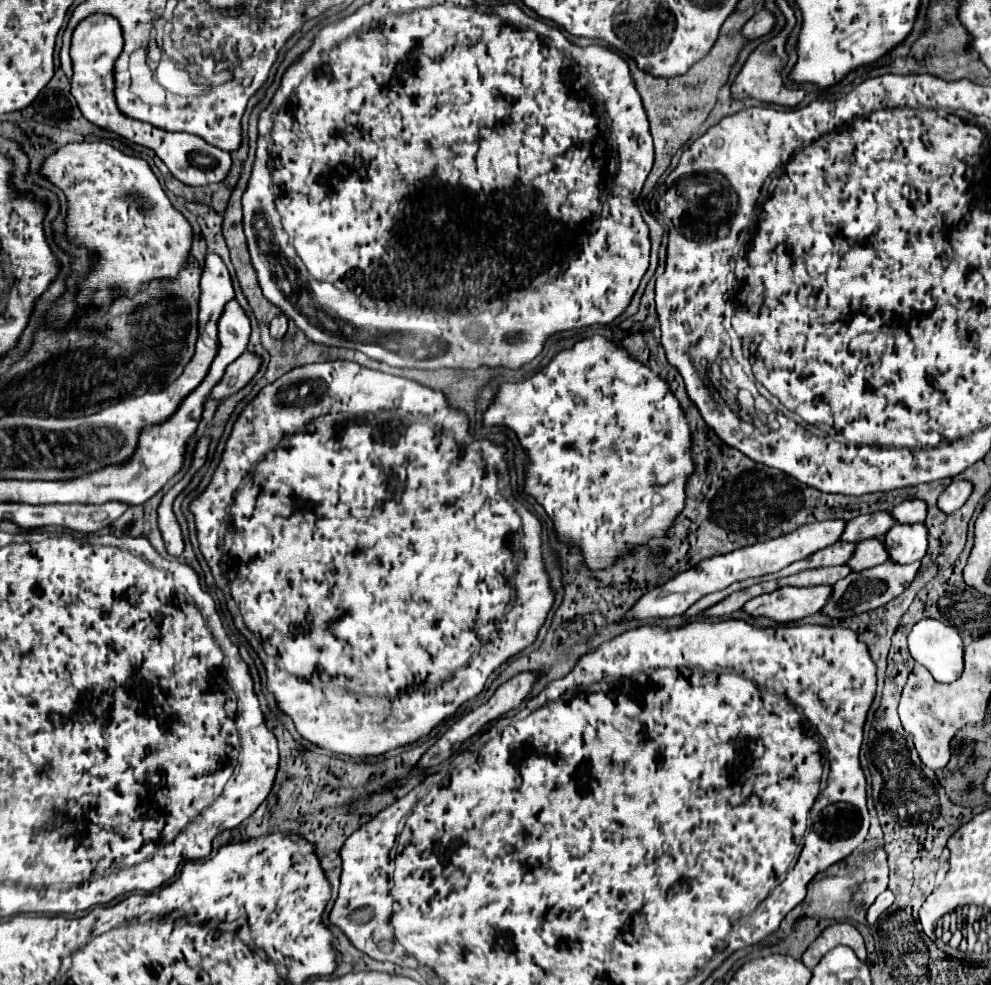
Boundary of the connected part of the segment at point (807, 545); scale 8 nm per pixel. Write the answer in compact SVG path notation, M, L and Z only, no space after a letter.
M823 520L823 522L813 522L813 524L805 524L803 528L797 528L795 532L747 546L747 548L739 548L735 552L723 554L723 556L715 556L711 560L703 560L703 564L697 564L695 568L675 576L675 580L669 580L667 584L647 592L635 606L633 610L627 614L627 618L671 618L671 616L681 616L687 612L689 606L693 606L697 600L701 600L707 594L719 592L727 586L731 586L733 582L741 582L747 578L757 578L757 576L765 576L765 574L773 574L779 572L781 568L797 562L797 560L805 560L807 556L833 546L841 540L841 534L845 532L845 520Z

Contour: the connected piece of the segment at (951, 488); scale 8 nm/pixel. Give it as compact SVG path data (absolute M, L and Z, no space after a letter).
M955 480L955 482L951 482L945 488L945 492L939 496L937 504L939 504L939 508L943 512L953 514L953 512L957 512L967 502L967 498L971 496L971 492L973 492L973 484L971 482L967 482L967 480Z

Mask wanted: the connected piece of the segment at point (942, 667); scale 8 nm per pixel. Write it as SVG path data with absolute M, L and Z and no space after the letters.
M933 618L919 620L909 634L909 652L937 682L951 684L963 672L961 638L953 626Z

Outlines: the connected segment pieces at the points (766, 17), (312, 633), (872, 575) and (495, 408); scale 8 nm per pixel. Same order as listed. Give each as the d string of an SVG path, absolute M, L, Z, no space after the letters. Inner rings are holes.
M761 10L761 12L757 12L751 18L751 22L745 24L743 32L747 34L749 40L755 40L755 38L761 38L761 36L767 36L773 28L775 28L775 16L773 16L773 12Z
M335 360L313 364L313 368L303 368L303 378L279 378L277 382L265 386L257 394L257 398L241 412L227 440L221 464L213 474L211 484L203 494L199 494L191 502L201 552L213 570L217 586L227 592L225 582L229 580L231 594L243 614L245 626L257 638L255 648L263 658L271 692L277 696L281 710L293 718L297 732L305 740L317 744L319 748L347 756L379 756L391 748L415 742L417 738L429 734L433 726L449 718L465 700L477 696L495 668L499 668L507 658L519 654L521 650L525 650L529 644L535 642L537 632L553 606L553 592L549 590L549 578L543 570L541 560L541 522L516 500L513 504L521 517L519 518L513 506L499 494L497 474L500 477L501 493L511 500L509 471L503 462L503 448L491 446L487 439L477 439L473 436L469 429L468 418L461 412L449 410L445 396L441 392L435 392L407 378L399 376L395 378L379 370L369 370L355 362ZM485 462L487 464L491 462L497 474ZM229 512L231 522L227 524L221 546L219 528L229 518ZM517 530L523 537L521 543L525 564L519 562ZM441 648L451 648L451 652L441 654ZM320 676L331 678L327 678L325 684L319 684Z
M889 560L887 564L881 564L881 566L875 566L869 570L851 572L851 576L845 576L843 580L839 580L839 584L833 584L835 596L831 596L831 600L827 602L827 608L823 608L823 614L831 616L831 618L849 618L853 614L875 610L875 608L891 602L899 594L903 594L903 590L909 588L911 580L915 580L919 568L921 568L921 562L897 564L897 562Z
M596 334L590 338L585 338L577 342L573 348L565 348L565 350L557 352L543 370L539 370L537 374L533 374L531 378L527 378L523 382L515 382L515 400L513 400L511 384L501 384L497 388L495 398L491 400L491 404L489 404L489 408L485 410L483 416L485 416L485 420L483 420L485 428L505 426L517 436L521 448L527 452L525 488L523 488L525 494L535 498L535 500L539 500L539 504L547 510L549 518L555 524L555 534L557 534L559 542L563 542L567 548L577 548L581 552L583 564L589 570L607 570L607 568L615 566L623 556L633 554L637 546L643 546L643 544L647 544L653 538L667 538L669 536L669 528L675 526L677 516L685 508L685 500L687 500L685 484L687 484L691 472L695 472L695 460L691 456L693 440L691 440L691 434L689 434L685 412L683 412L679 400L669 390L669 384L659 374L655 374L643 362L633 358L627 352L627 348L621 348L621 346L613 344L611 340L607 340L601 335Z

